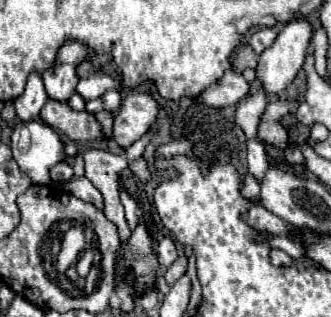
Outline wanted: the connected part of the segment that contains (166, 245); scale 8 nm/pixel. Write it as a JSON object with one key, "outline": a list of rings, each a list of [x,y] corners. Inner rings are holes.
{"outline":[[[165,237],[159,245],[157,245],[157,251],[159,251],[159,261],[161,261],[161,267],[167,269],[175,259],[177,259],[177,247],[175,247],[175,241],[171,237]]]}

